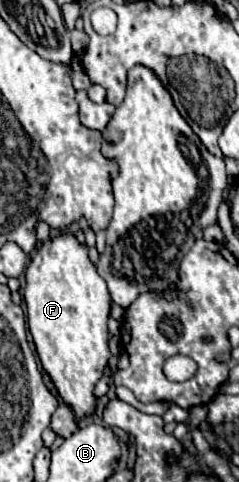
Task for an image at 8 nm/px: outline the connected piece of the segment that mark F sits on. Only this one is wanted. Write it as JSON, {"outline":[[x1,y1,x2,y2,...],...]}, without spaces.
{"outline":[[70,231,58,233,56,237,44,241,40,249,32,255,32,261,26,269,26,287,24,287,24,301,26,301,26,319,28,329,32,333,36,353,42,361,42,367,48,371,50,379,56,385,58,395,64,403,68,403,76,411,76,419,90,415,96,407,94,385,104,373,104,367,110,359,108,351,108,317,110,317,110,293,106,281,96,273,94,263,88,257,88,245,78,241,76,235]]}

